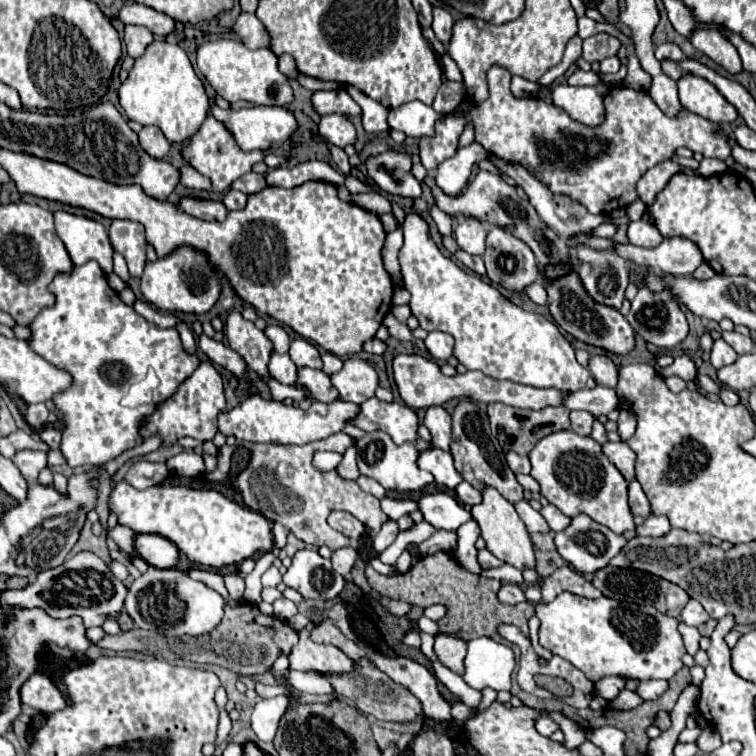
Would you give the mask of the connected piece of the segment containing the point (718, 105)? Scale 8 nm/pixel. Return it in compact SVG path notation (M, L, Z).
M687 74L677 80L677 86L679 100L687 110L705 116L711 122L733 122L737 118L733 104L729 104L709 80Z

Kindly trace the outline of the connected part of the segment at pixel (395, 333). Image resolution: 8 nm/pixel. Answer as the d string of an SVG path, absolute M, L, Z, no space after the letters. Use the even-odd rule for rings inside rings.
M388 313L384 320L383 325L385 325L390 333L390 336L400 340L409 341L417 345L423 352L429 355L423 340L416 339L412 335L412 331L409 330L406 324L402 324L394 317L392 313Z

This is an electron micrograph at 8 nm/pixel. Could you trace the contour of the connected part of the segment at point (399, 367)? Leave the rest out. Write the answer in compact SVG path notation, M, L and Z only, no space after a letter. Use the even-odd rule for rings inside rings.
M399 354L393 358L393 378L399 388L401 400L413 410L443 406L445 402L449 402L453 398L469 398L469 400L485 402L485 404L503 402L503 404L517 406L517 408L541 410L547 406L561 406L565 396L569 394L569 392L557 390L557 388L533 388L533 386L509 382L509 380L495 380L495 378L485 376L483 372L465 372L465 374L457 374L457 376L449 378L439 370L439 366L435 362L431 362L423 356L415 356L415 354Z

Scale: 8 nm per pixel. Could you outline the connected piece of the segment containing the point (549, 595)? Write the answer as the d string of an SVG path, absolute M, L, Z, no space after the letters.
M563 566L557 568L545 582L543 582L543 596L541 596L541 604L547 604L549 600L555 600L555 596L559 596L561 592L571 592L583 598L601 598L603 594L591 584L587 582L579 572Z

